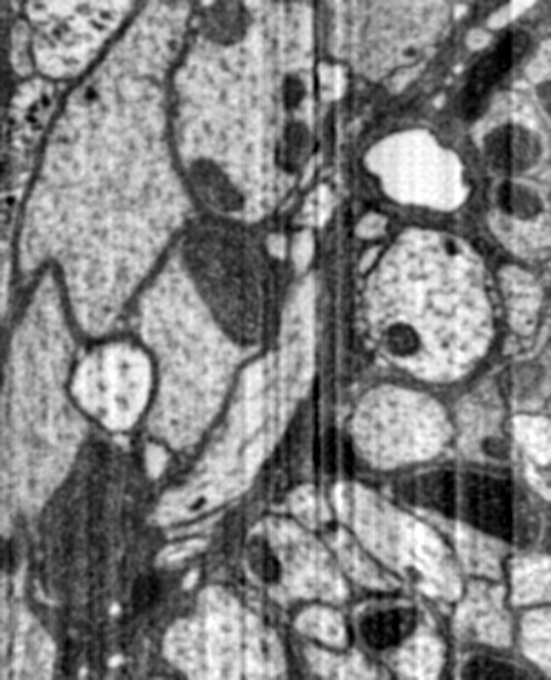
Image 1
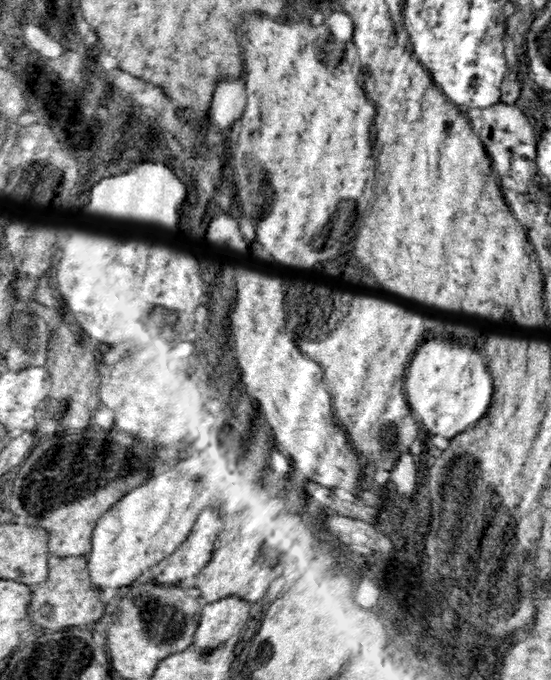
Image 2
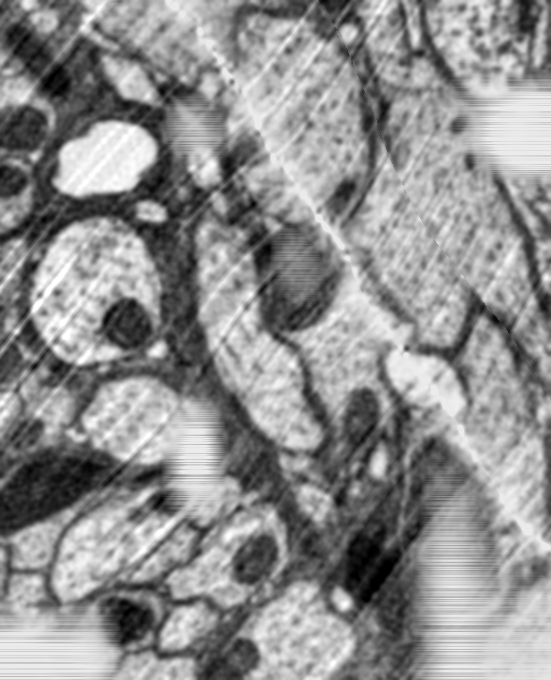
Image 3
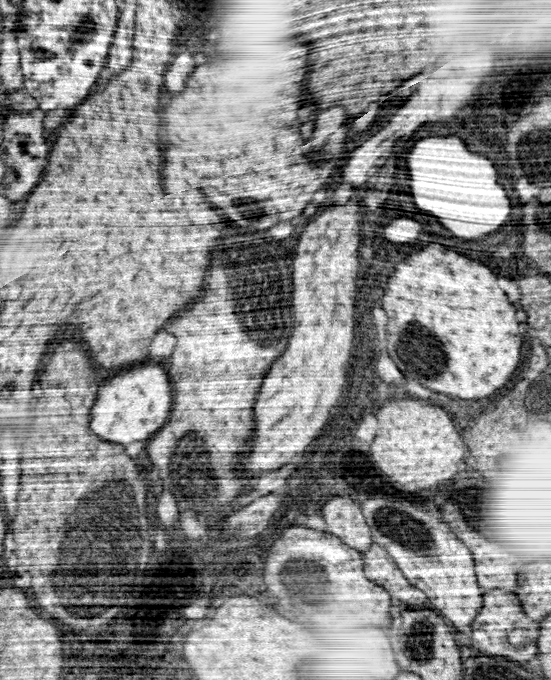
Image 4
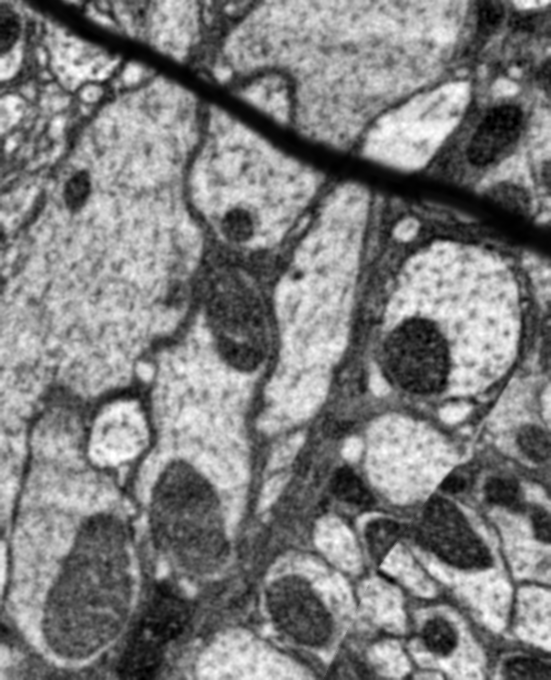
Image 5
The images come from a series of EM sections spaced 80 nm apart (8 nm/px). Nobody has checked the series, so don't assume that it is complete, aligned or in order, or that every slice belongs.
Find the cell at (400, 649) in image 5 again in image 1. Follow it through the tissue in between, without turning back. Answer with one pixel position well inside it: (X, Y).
(317, 623)

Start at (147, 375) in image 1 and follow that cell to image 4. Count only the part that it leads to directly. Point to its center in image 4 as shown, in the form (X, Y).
(135, 408)

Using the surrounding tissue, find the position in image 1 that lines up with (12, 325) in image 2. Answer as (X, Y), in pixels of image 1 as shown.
(545, 376)

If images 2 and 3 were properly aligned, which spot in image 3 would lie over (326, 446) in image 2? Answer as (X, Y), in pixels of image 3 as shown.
(305, 419)

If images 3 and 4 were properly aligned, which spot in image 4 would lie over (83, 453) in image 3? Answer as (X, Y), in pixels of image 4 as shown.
(456, 476)

